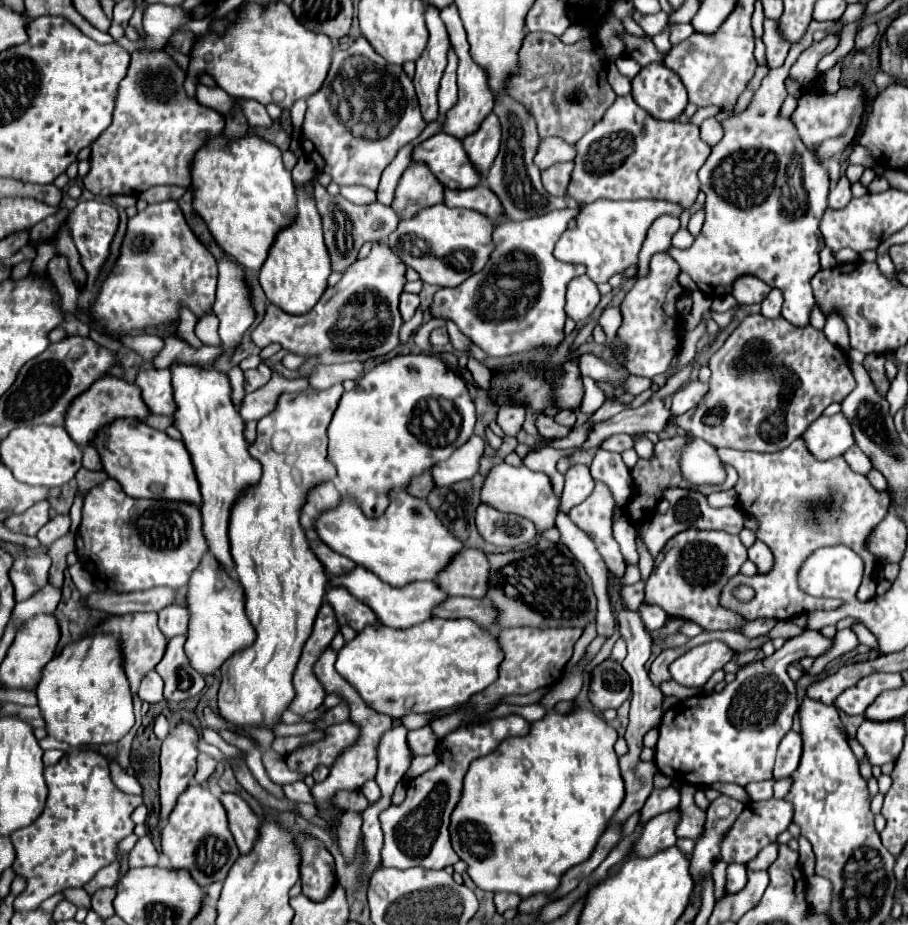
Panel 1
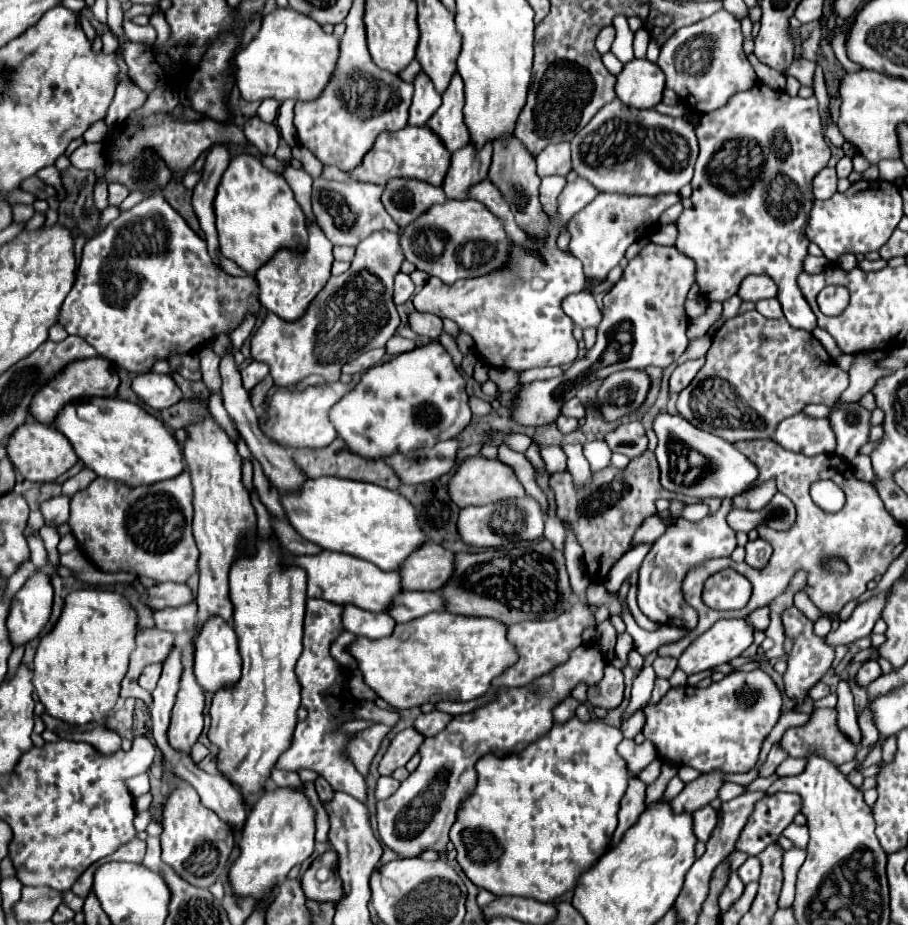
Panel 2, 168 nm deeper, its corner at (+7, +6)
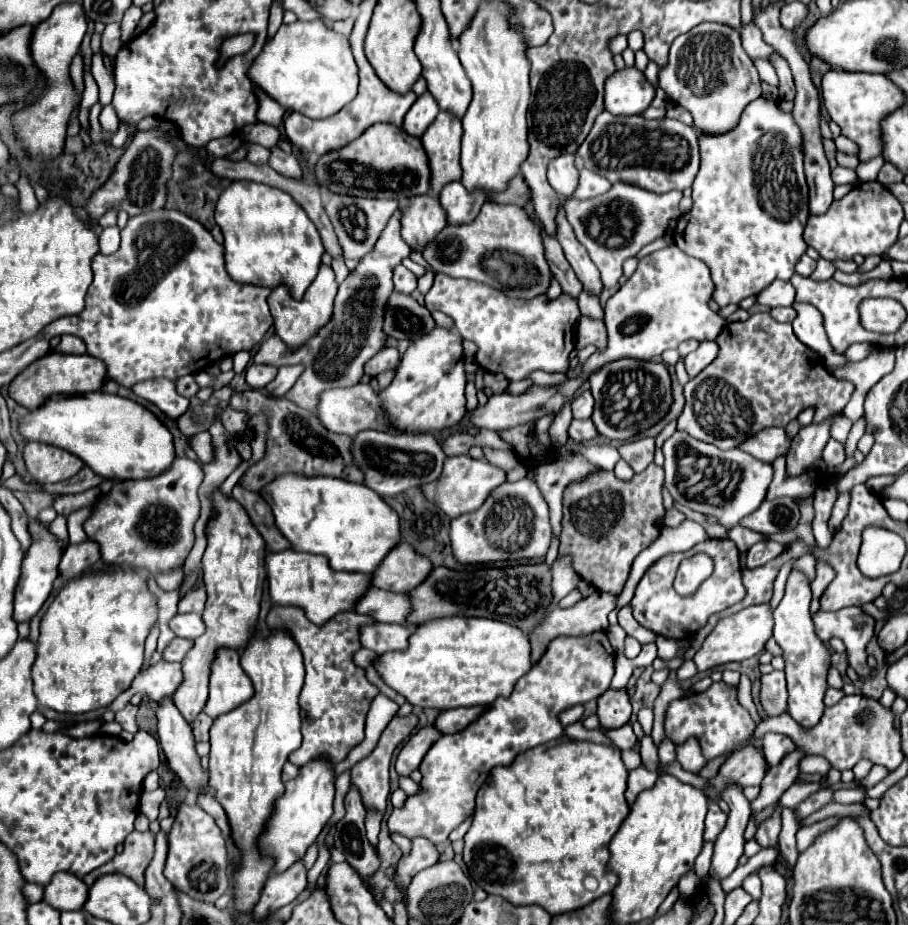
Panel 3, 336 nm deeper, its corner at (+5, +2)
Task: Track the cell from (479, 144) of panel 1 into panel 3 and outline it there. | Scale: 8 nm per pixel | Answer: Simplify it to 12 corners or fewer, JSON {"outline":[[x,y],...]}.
{"outline":[[459,180],[445,184],[439,202],[449,224],[471,222],[485,200]]}

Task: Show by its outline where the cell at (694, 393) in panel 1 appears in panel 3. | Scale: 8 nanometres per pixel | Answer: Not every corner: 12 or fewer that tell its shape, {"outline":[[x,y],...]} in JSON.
{"outline":[[701,342],[685,356],[689,378],[695,378],[715,360],[715,342]]}

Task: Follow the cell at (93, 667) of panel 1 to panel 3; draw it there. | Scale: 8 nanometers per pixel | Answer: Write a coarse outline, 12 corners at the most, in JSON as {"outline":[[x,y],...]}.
{"outline":[[139,570],[69,582],[41,620],[39,704],[109,706],[143,666]]}

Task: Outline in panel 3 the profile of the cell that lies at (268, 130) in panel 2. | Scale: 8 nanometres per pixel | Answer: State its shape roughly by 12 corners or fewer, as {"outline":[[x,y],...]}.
{"outline":[[279,146],[269,148],[269,166],[289,178],[301,178],[299,160]]}

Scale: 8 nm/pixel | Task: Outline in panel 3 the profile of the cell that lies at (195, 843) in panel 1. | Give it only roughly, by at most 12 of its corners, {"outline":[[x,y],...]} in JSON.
{"outline":[[181,804],[165,878],[195,900],[229,890],[215,820]]}

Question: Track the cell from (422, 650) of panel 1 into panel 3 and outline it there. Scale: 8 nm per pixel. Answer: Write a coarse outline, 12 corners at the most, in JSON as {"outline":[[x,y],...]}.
{"outline":[[503,622],[419,624],[373,662],[413,706],[487,706],[529,672]]}

